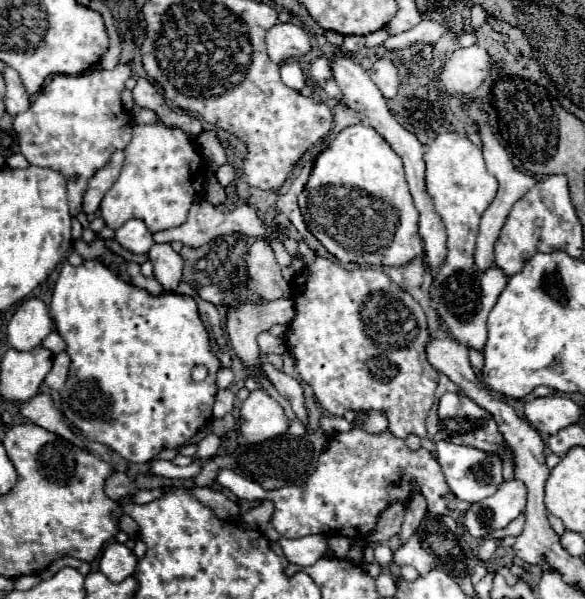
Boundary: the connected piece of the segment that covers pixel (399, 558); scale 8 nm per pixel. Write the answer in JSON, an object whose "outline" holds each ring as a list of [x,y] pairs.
{"outline":[[[414,532],[412,538],[394,552],[394,564],[398,564],[398,566],[408,564],[408,566],[414,566],[420,574],[426,574],[434,566],[434,558],[428,554],[428,550],[422,546],[418,534]]]}

